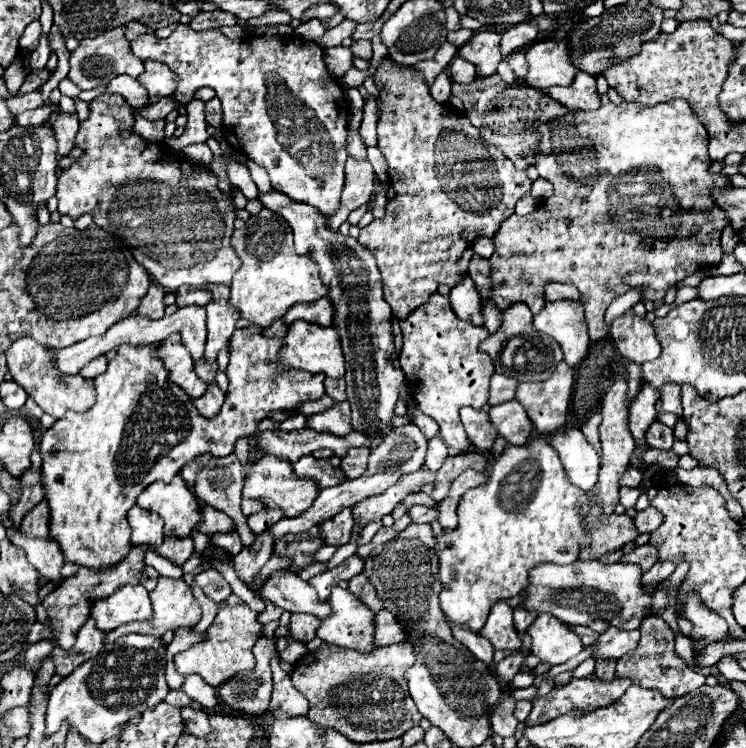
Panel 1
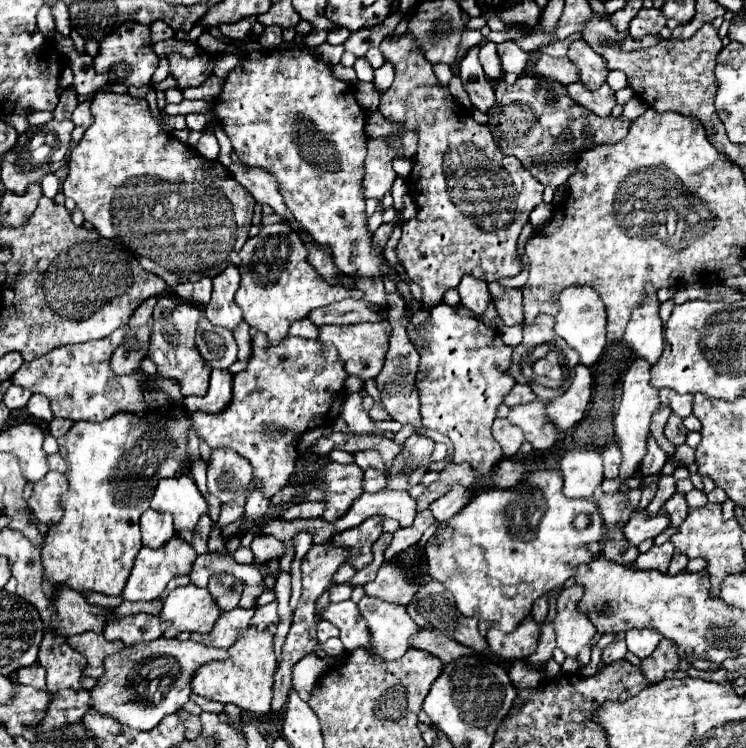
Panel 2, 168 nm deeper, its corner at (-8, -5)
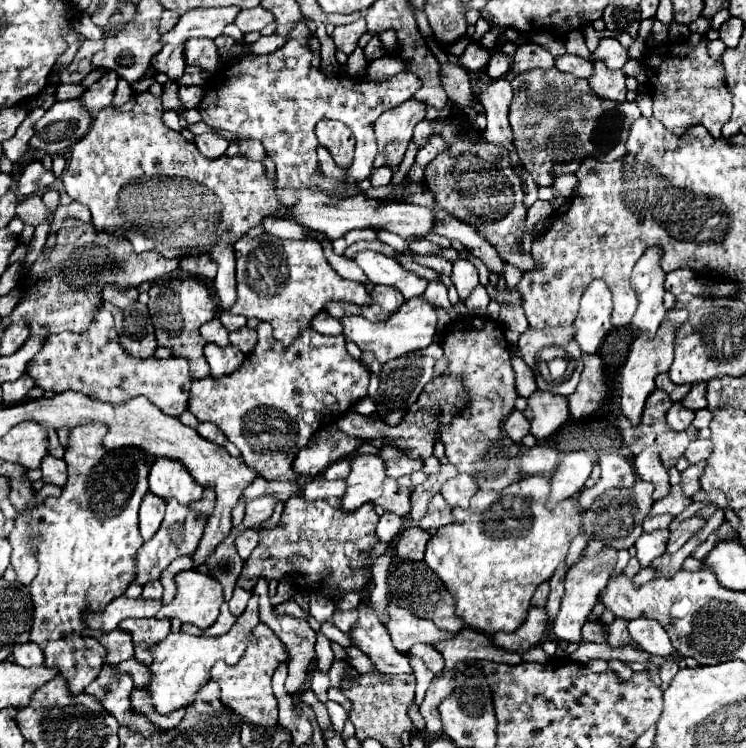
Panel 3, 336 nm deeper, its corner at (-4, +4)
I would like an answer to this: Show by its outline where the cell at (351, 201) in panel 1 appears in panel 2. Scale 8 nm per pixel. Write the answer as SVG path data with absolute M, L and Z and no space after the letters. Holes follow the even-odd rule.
M372 138L368 140L368 156L366 156L366 176L364 176L364 196L382 200L384 194L392 188L396 180L396 172L392 170L392 162L402 158L402 148L392 148L388 138Z

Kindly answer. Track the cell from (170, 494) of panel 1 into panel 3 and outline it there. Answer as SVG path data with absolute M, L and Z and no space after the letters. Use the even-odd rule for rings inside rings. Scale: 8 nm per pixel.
M156 459L152 465L150 491L162 499L176 499L184 507L202 497L202 487L184 471L184 465L172 463L170 459Z

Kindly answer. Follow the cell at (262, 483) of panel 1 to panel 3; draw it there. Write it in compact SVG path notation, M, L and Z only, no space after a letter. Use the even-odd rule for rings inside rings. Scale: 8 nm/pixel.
M354 455L350 457L350 473L344 479L346 491L342 495L342 511L354 511L356 507L380 497L384 475L384 461L378 455Z

